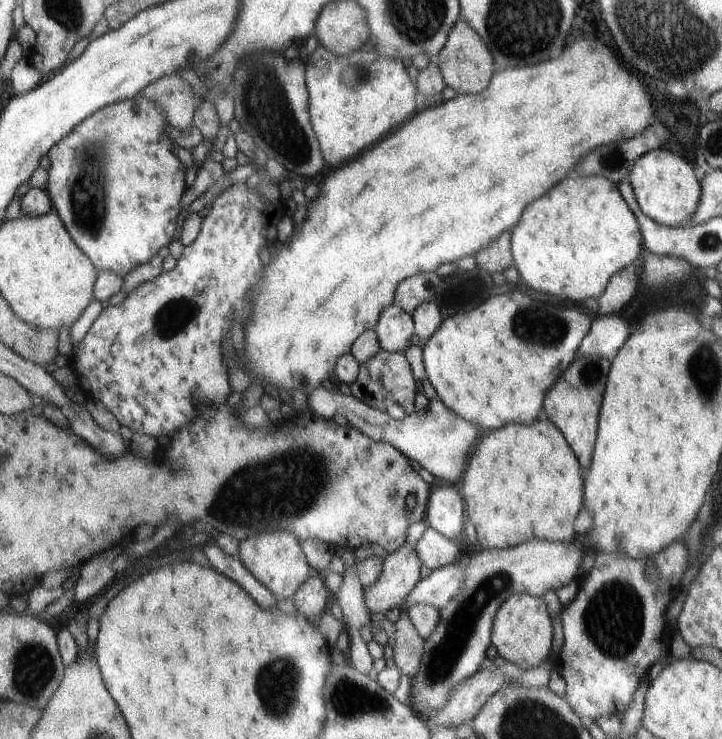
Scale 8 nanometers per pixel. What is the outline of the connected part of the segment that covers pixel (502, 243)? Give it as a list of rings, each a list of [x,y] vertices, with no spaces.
[[[506,233],[496,244],[490,248],[479,252],[476,256],[479,268],[494,272],[503,272],[506,274],[509,268],[516,266],[513,253],[513,233]]]

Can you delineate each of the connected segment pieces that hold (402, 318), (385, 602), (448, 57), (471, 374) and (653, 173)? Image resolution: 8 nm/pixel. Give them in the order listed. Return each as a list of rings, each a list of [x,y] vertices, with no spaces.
[[[394,304],[383,312],[376,330],[383,350],[404,353],[411,345],[412,336],[417,334],[417,324],[413,313]]]
[[[409,545],[389,553],[381,579],[365,589],[365,599],[371,613],[390,612],[392,608],[405,610],[407,598],[421,583],[425,562],[421,554]]]
[[[464,18],[457,22],[457,26],[450,31],[449,42],[445,50],[438,56],[437,63],[445,74],[446,82],[458,94],[482,94],[490,88],[494,72],[496,72],[496,62],[493,52],[490,52],[488,44],[482,40],[480,33]]]
[[[520,290],[502,295],[494,295],[486,303],[474,310],[445,319],[441,329],[427,342],[424,349],[430,386],[435,388],[438,396],[446,403],[448,408],[457,412],[462,418],[468,420],[468,422],[472,422],[472,424],[478,425],[481,428],[500,430],[506,424],[512,424],[512,422],[522,423],[523,425],[534,424],[538,420],[540,410],[544,407],[546,394],[552,390],[553,384],[565,374],[577,359],[577,351],[587,335],[586,332],[589,332],[589,328],[591,327],[590,322],[592,320],[586,314],[582,314],[580,310],[560,308],[560,306],[552,306],[552,304],[542,304],[542,302],[534,300],[532,296],[520,292]]]
[[[654,149],[635,160],[629,172],[630,184],[640,210],[654,222],[667,227],[685,227],[691,222],[691,216],[696,212],[701,201],[701,182],[694,175],[693,166],[682,155],[670,150]]]

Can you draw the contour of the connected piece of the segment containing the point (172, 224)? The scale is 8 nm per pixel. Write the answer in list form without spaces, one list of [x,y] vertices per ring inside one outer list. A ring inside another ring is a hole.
[[[144,94],[102,108],[86,119],[69,137],[49,152],[52,167],[48,192],[66,228],[99,270],[113,270],[126,277],[141,264],[149,263],[178,234],[182,200],[188,190],[186,170],[174,152],[174,140],[166,134],[167,112],[156,99]]]

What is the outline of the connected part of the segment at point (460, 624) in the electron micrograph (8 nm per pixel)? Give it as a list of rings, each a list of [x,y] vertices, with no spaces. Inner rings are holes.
[[[534,539],[517,547],[509,549],[482,549],[472,548],[473,561],[467,570],[462,592],[454,597],[450,604],[442,609],[442,622],[427,641],[425,653],[422,659],[420,672],[414,679],[414,709],[420,716],[428,719],[430,711],[437,711],[452,699],[452,692],[463,680],[474,676],[482,668],[482,662],[488,656],[488,650],[493,645],[493,632],[495,619],[501,611],[502,605],[512,596],[517,594],[531,594],[541,597],[550,591],[555,591],[562,586],[570,584],[572,580],[578,579],[577,573],[585,554],[578,542],[550,542],[547,540]]]

